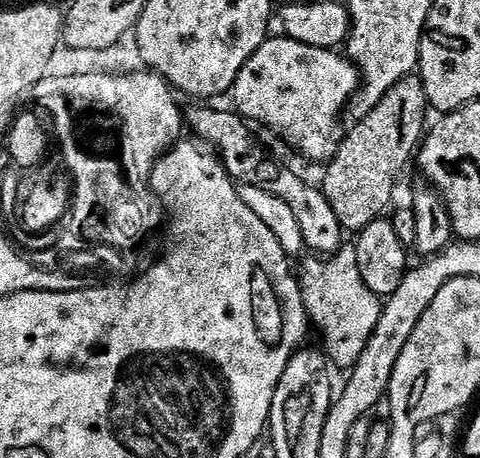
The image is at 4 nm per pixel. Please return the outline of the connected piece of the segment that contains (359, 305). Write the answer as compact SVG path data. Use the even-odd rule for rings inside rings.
M345 244L334 256L311 256L303 266L299 289L310 323L322 330L325 351L336 368L352 369L368 344L381 314L384 301L369 290L357 266L354 245Z

